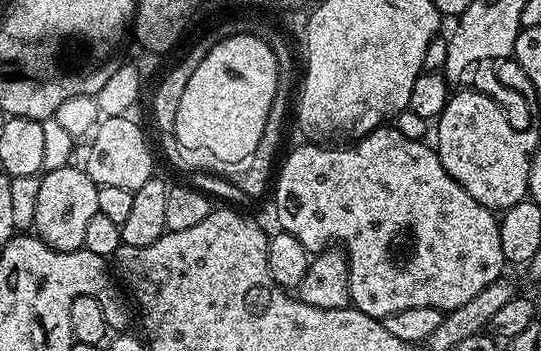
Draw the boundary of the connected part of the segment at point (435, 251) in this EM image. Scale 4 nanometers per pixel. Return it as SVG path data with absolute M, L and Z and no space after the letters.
M384 124L378 130L369 132L358 139L354 144L306 144L299 146L277 170L277 177L273 182L275 190L275 218L279 221L278 229L284 234L297 236L301 244L309 252L322 252L332 244L339 243L347 256L349 272L351 273L351 302L354 309L365 312L369 316L380 320L393 316L393 312L401 312L404 308L437 308L449 312L453 308L461 308L481 292L489 284L493 284L504 273L505 259L501 252L501 232L499 231L499 218L487 207L482 206L441 164L438 153L426 146L426 141L410 138L396 130L394 125Z

